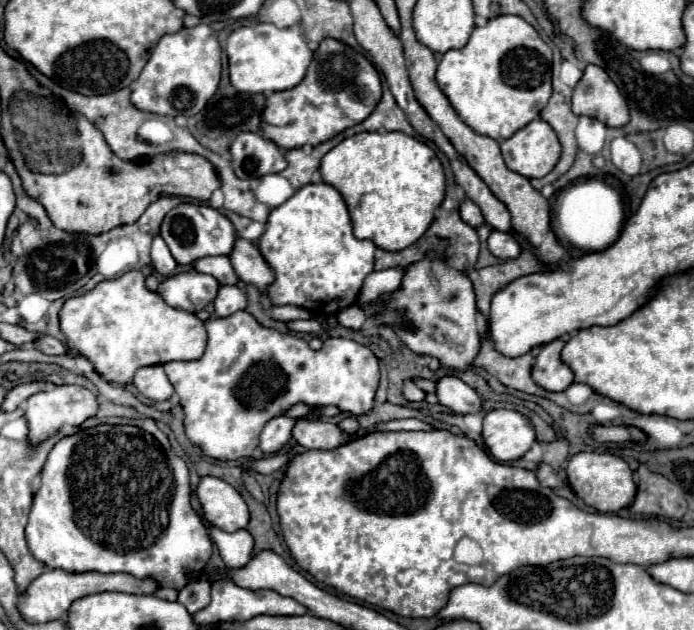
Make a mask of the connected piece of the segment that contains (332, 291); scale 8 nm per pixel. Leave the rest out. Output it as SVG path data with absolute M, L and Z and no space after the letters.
M321 182L299 188L285 204L271 210L265 228L267 230L259 240L259 250L275 272L275 282L267 288L267 294L275 306L295 304L309 310L313 316L333 316L343 310L343 306L357 302L363 278L373 272L375 244L353 236L347 206L331 184Z

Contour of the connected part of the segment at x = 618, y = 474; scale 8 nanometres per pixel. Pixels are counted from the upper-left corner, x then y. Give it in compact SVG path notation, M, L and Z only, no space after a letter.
M579 452L567 464L567 478L573 492L587 504L593 506L597 512L615 514L627 508L635 498L635 480L629 464L623 458L613 454L597 454L597 452Z

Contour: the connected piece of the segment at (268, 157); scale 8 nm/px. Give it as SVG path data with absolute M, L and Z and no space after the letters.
M257 132L239 134L231 148L231 166L239 178L263 178L287 168L283 150Z

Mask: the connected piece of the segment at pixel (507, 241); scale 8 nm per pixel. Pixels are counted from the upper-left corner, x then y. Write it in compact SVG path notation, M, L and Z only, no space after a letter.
M493 230L489 236L489 250L493 256L501 260L513 260L521 254L521 246L515 240L515 236L509 232L497 232L497 230Z

